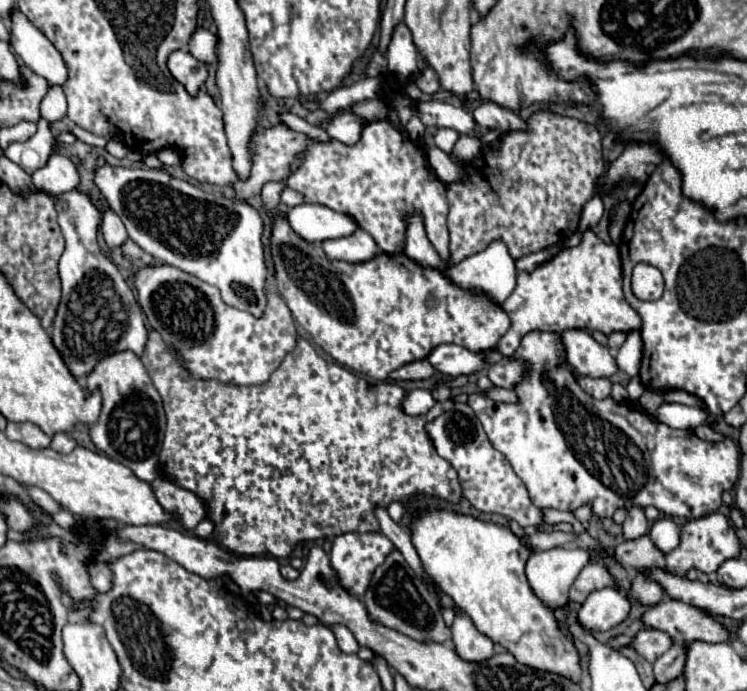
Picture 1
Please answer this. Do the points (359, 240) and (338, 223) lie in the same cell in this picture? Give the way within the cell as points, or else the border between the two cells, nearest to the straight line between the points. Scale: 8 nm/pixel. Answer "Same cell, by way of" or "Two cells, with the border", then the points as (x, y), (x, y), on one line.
Two cells, with the border (320, 243), (325, 240), (350, 236), (359, 228)

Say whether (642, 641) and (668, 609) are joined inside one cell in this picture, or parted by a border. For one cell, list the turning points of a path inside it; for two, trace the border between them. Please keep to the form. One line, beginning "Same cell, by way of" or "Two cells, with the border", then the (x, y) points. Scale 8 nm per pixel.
Two cells, with the border (649, 627), (666, 632), (673, 639), (674, 643)

